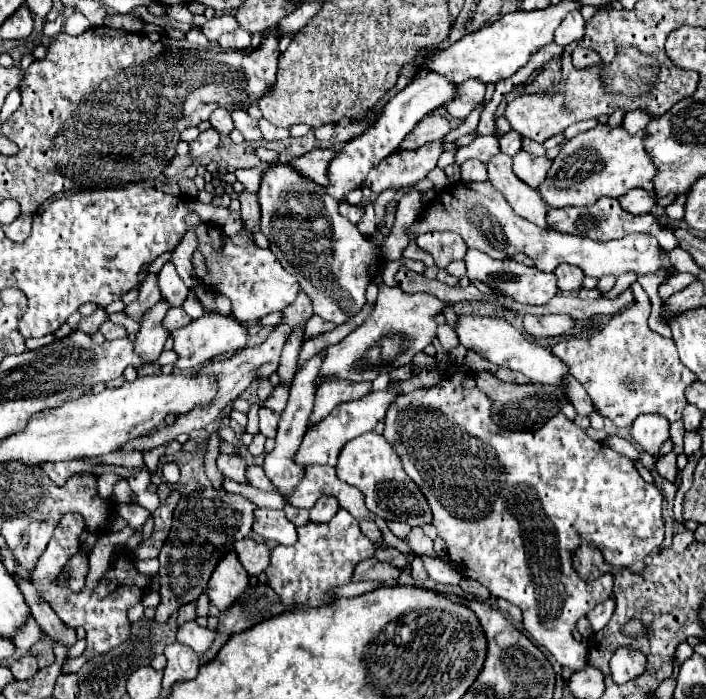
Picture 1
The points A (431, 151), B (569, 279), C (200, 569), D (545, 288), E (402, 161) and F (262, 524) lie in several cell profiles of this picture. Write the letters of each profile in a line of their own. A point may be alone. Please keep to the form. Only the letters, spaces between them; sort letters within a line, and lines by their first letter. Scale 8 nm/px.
A E
B
C
D
F

